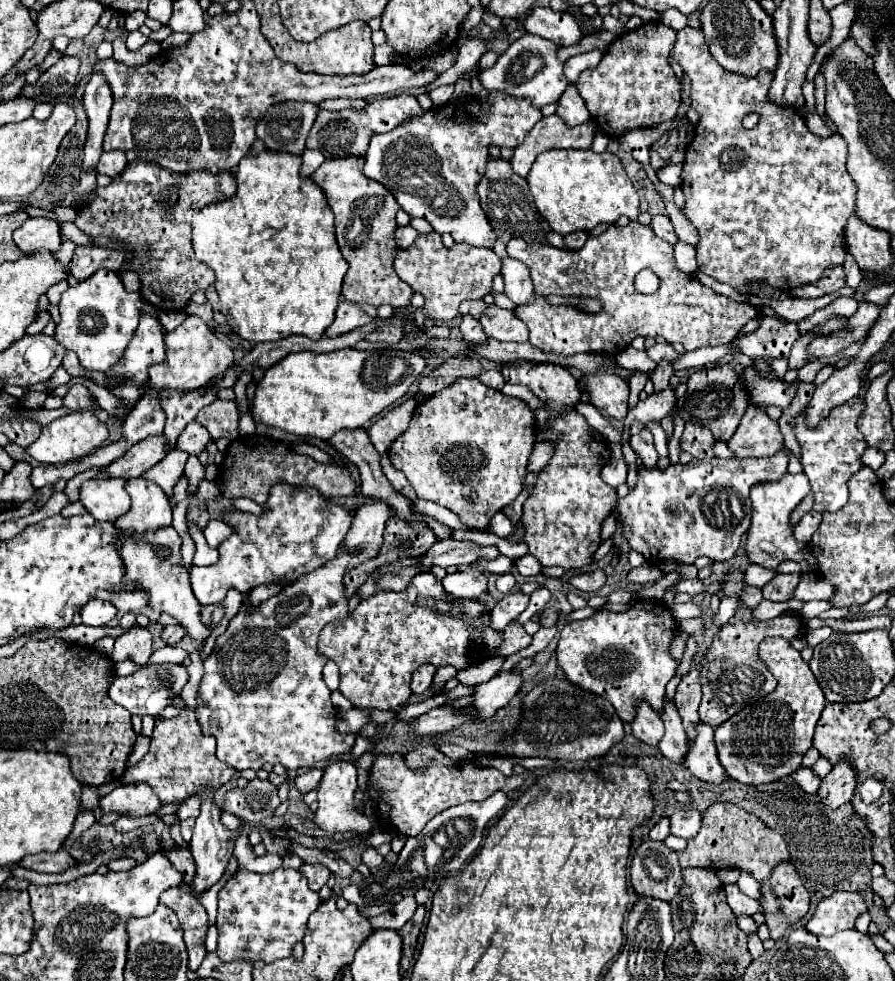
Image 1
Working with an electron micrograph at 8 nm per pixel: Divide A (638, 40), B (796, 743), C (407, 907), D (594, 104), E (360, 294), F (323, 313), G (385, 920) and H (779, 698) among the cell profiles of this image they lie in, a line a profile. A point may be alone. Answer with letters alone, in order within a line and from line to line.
A D
B H
C G
E
F

